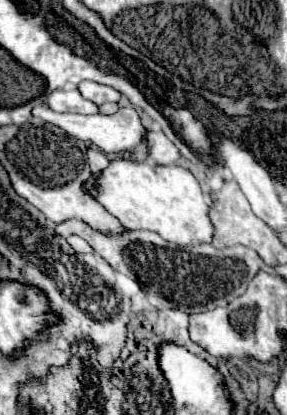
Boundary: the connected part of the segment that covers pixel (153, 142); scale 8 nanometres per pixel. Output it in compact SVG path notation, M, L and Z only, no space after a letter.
M150 131L146 137L146 145L148 145L148 163L152 165L170 165L180 159L178 149L166 139L162 131L156 133Z

